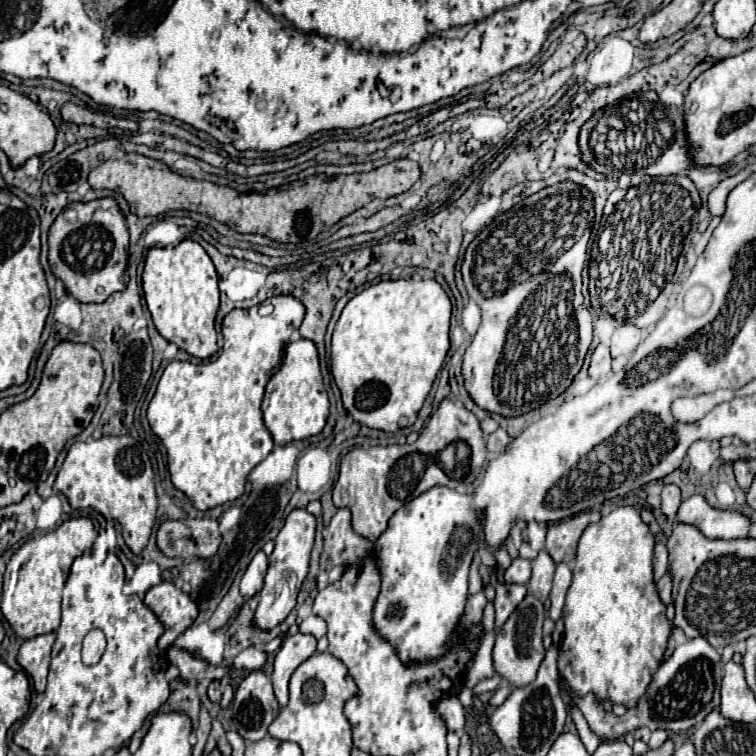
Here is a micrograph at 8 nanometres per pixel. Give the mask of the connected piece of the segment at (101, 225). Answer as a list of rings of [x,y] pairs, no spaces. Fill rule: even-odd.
[[[113,198],[73,202],[55,218],[49,230],[49,266],[79,302],[105,302],[109,294],[121,292],[127,286],[127,246],[125,216]],[[67,214],[75,218],[69,220]]]

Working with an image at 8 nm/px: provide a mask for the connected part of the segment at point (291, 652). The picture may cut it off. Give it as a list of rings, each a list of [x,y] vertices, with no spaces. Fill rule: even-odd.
[[[293,634],[287,636],[275,656],[275,666],[273,666],[273,690],[275,690],[275,698],[279,702],[279,706],[287,706],[289,700],[289,678],[293,674],[293,670],[305,662],[313,652],[315,652],[317,640],[309,634]]]

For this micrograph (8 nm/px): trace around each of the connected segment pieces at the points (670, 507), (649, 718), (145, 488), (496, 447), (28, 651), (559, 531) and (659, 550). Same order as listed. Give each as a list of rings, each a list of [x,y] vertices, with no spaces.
[[[667,484],[661,492],[661,512],[667,516],[669,522],[677,520],[677,510],[681,506],[681,492],[675,484]]]
[[[691,638],[685,644],[675,646],[669,660],[665,660],[653,682],[647,696],[639,702],[637,708],[627,710],[621,718],[615,718],[611,712],[605,712],[601,704],[587,694],[585,698],[577,700],[577,708],[583,712],[589,728],[601,740],[621,740],[627,732],[633,732],[639,726],[647,726],[649,730],[663,728],[667,732],[683,732],[699,722],[719,706],[719,688],[723,678],[723,664],[719,652],[705,640],[705,638]]]
[[[103,436],[91,442],[75,442],[57,474],[55,490],[65,494],[71,508],[93,508],[107,521],[119,522],[125,544],[139,554],[151,536],[157,514],[153,468],[143,446],[131,436]]]
[[[499,428],[497,432],[493,432],[493,434],[487,438],[487,450],[489,450],[489,452],[501,452],[503,448],[507,448],[509,442],[511,442],[511,438],[507,436],[507,432]]]
[[[43,634],[43,636],[37,636],[37,638],[25,640],[21,644],[21,648],[19,648],[17,662],[31,676],[35,692],[43,692],[45,690],[53,642],[55,642],[55,634]]]
[[[579,512],[571,518],[565,518],[563,522],[553,524],[547,530],[547,540],[545,540],[545,548],[549,552],[549,556],[555,560],[555,564],[561,562],[571,562],[575,558],[575,550],[577,550],[577,540],[583,534],[583,530],[593,524],[599,522],[601,514],[599,512]]]
[[[656,541],[655,543],[653,569],[655,572],[655,583],[668,570],[668,549],[661,541]]]

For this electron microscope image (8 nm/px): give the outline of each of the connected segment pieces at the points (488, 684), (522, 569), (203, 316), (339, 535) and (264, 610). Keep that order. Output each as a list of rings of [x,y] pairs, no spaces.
[[[495,674],[493,678],[487,678],[487,680],[479,682],[479,684],[473,688],[473,692],[475,692],[475,696],[477,696],[477,694],[481,694],[481,692],[493,692],[493,690],[497,690],[499,682],[503,682],[503,678],[501,678],[499,674]]]
[[[525,558],[511,560],[511,566],[505,570],[505,580],[511,584],[527,584],[531,578],[531,562]]]
[[[191,238],[177,246],[151,248],[143,270],[143,296],[157,332],[195,358],[209,358],[217,352],[215,314],[219,308],[217,272],[207,252]]]
[[[341,508],[327,526],[325,546],[319,558],[319,570],[321,574],[327,574],[333,566],[349,566],[371,550],[373,544],[351,530],[349,510]]]
[[[293,510],[283,528],[279,530],[275,538],[275,550],[269,556],[269,570],[265,576],[263,590],[259,592],[259,606],[255,610],[255,624],[263,630],[271,630],[275,624],[279,624],[295,606],[297,592],[307,576],[309,570],[309,556],[313,548],[315,538],[315,516],[307,510]]]

